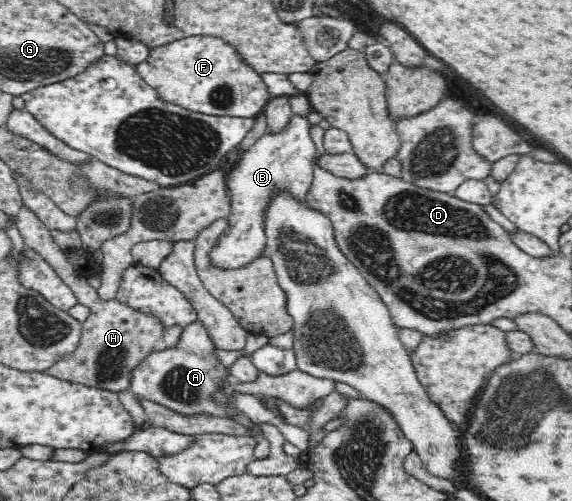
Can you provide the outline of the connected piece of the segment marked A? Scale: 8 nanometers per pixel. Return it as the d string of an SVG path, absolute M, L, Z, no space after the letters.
M200 321L188 325L181 333L178 348L155 349L150 355L142 359L142 363L132 369L129 377L129 389L139 398L146 398L168 406L178 412L186 414L195 414L208 412L216 416L225 416L225 411L235 408L231 402L231 389L226 383L221 383L221 388L228 391L227 406L210 399L210 393L218 388L218 381L223 373L227 372L231 377L229 370L225 369L216 358L214 358L213 349L215 345L210 341L208 334Z

